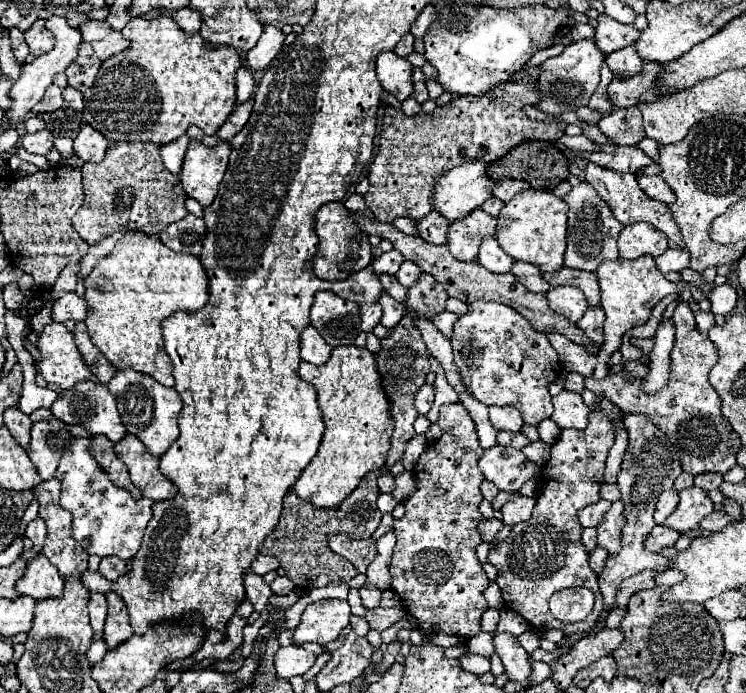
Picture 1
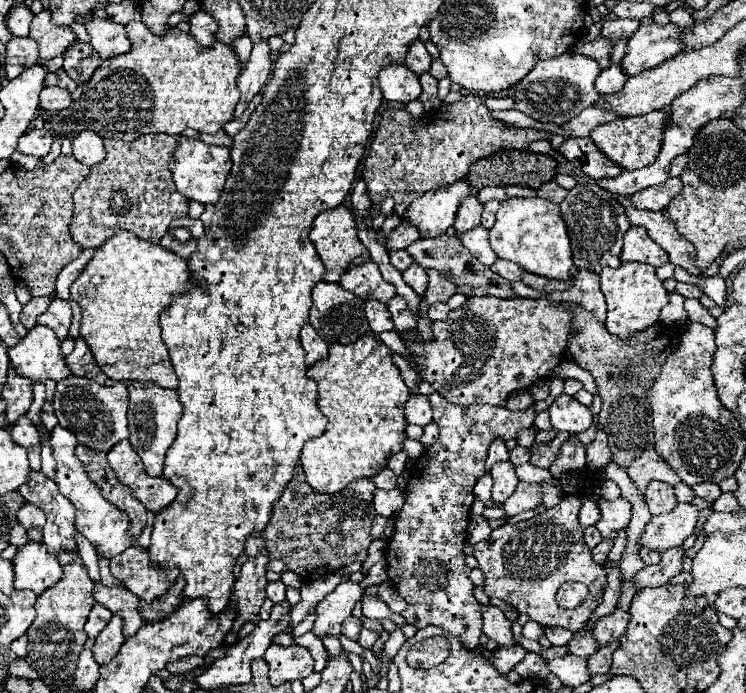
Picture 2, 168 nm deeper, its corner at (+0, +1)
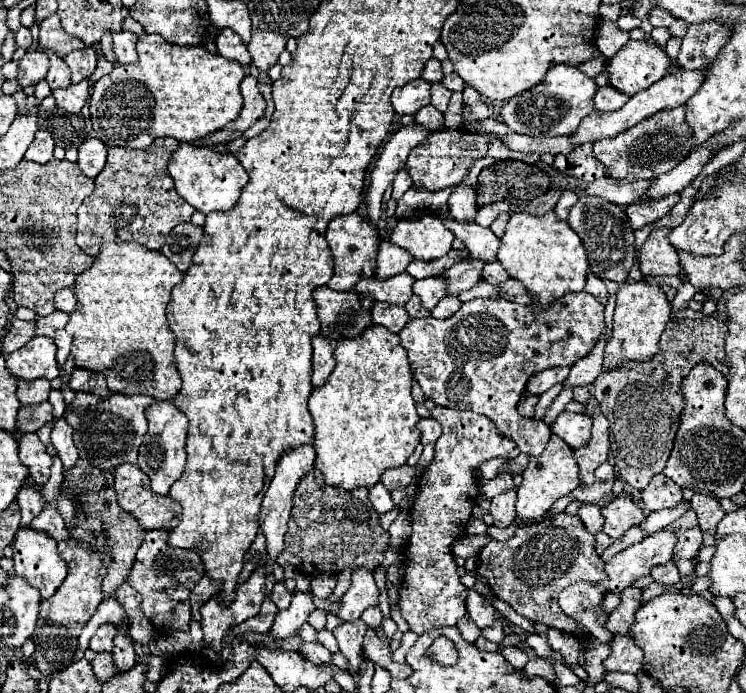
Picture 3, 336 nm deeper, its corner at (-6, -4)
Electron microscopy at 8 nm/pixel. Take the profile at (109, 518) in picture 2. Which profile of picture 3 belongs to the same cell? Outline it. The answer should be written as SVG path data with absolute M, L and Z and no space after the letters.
M57 419L55 425L53 425L51 443L57 449L57 453L59 453L61 461L63 461L63 465L65 465L65 469L69 471L71 467L75 467L77 449L73 445L73 431L71 431L71 427L63 419Z

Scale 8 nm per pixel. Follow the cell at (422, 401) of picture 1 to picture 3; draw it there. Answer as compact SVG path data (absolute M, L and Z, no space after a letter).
M421 417L417 423L417 429L421 431L421 443L435 443L441 437L441 427L433 417Z

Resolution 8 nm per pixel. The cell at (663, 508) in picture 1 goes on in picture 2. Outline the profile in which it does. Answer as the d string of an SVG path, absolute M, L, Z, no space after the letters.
M649 482L645 488L645 500L649 504L651 514L663 514L669 512L677 506L677 498L673 492L673 486L665 484L665 482Z

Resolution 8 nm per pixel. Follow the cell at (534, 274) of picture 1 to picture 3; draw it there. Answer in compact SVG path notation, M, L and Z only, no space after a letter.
M487 263L483 267L483 279L487 283L505 283L509 277L507 277L507 271L503 269L501 263Z

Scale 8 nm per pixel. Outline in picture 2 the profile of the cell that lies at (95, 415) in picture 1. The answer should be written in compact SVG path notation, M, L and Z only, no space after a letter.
M67 376L57 382L53 408L59 424L75 434L77 442L97 450L109 452L117 442L129 438L127 428L127 410L129 410L129 392L125 382L117 382L113 386L101 386L95 380Z

